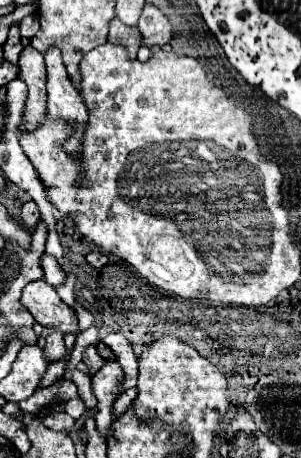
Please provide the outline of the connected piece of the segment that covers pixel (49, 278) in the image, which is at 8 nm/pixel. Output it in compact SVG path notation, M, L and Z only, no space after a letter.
M44 253L44 255L40 257L40 265L42 265L42 269L44 269L44 281L46 281L48 285L60 287L60 285L66 281L66 271L64 271L62 265L60 265L54 257L50 257L48 253Z

